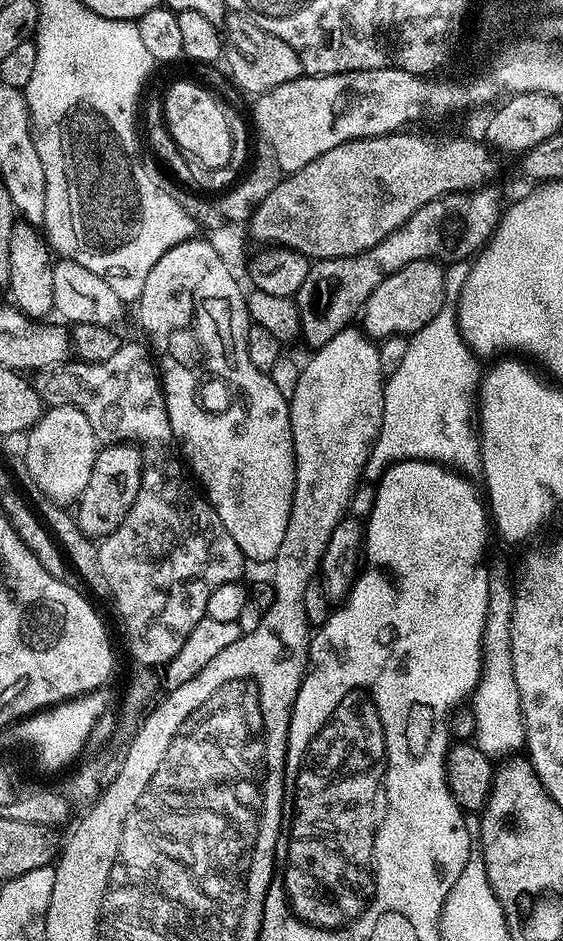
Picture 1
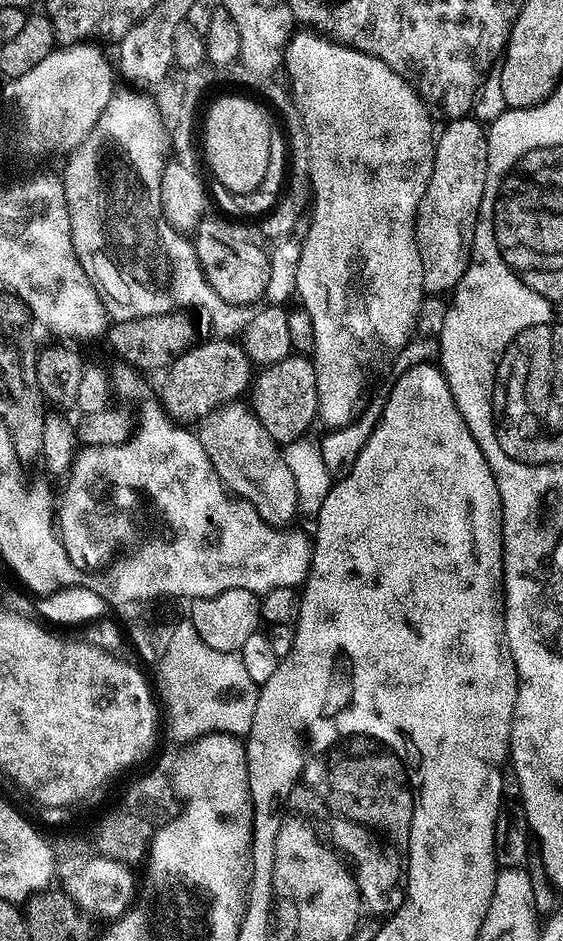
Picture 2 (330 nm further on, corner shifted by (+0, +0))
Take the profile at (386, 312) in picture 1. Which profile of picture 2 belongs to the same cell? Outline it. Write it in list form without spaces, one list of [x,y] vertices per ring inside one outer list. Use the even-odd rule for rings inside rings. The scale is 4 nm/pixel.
[[[466,115],[443,126],[444,133],[434,140],[430,182],[416,211],[416,245],[422,258],[422,282],[428,294],[451,293],[468,269],[488,165],[488,138],[481,121]]]

